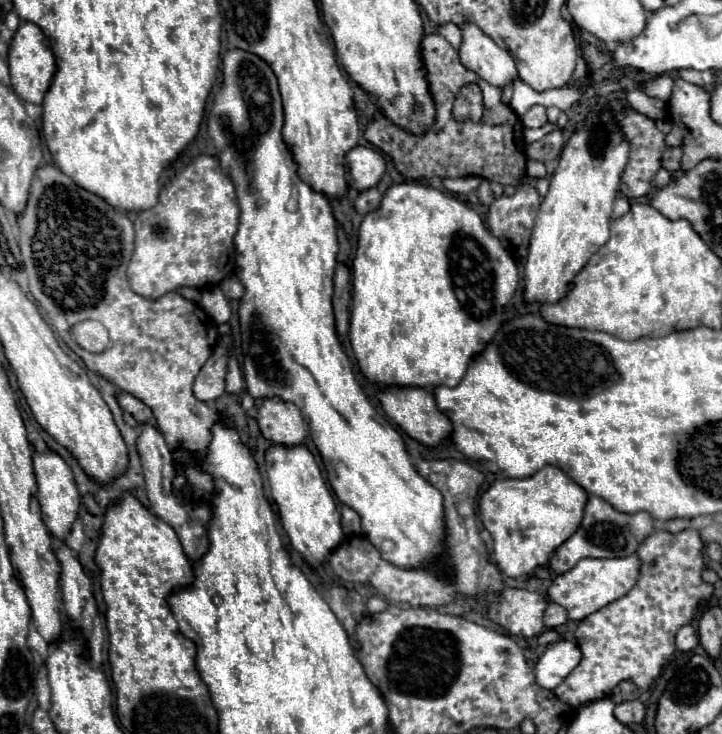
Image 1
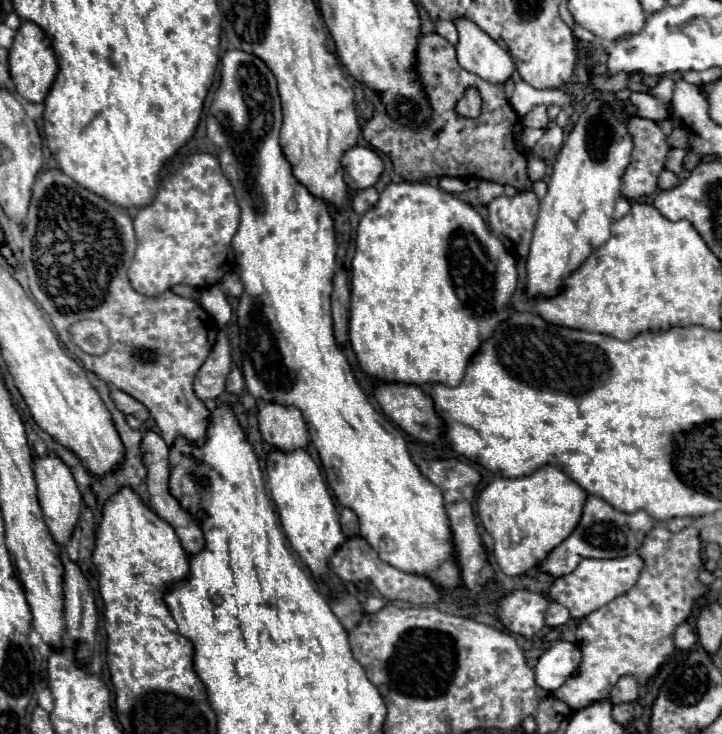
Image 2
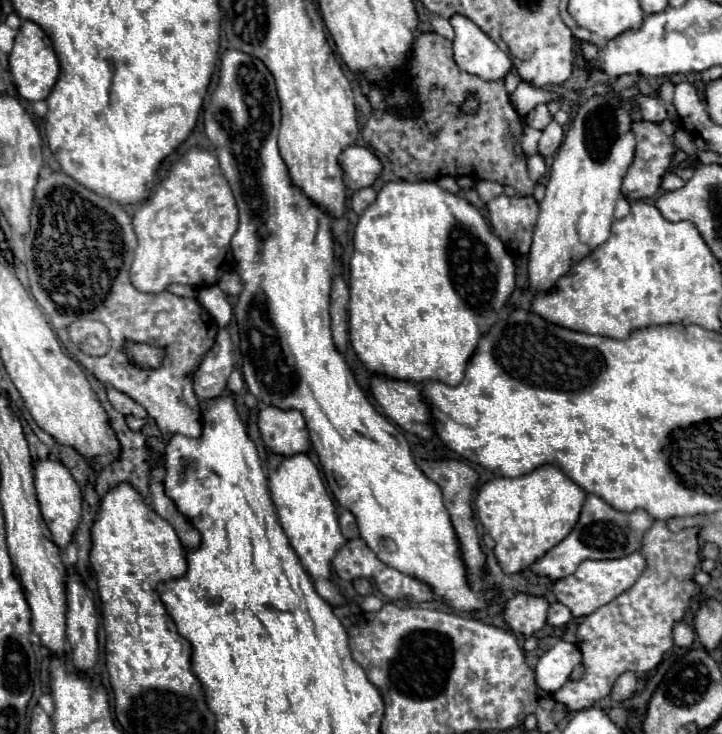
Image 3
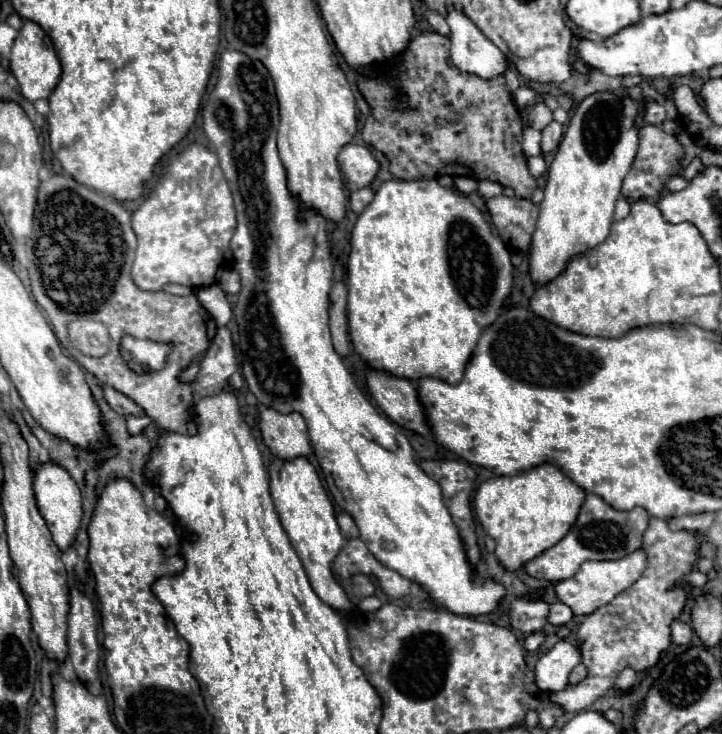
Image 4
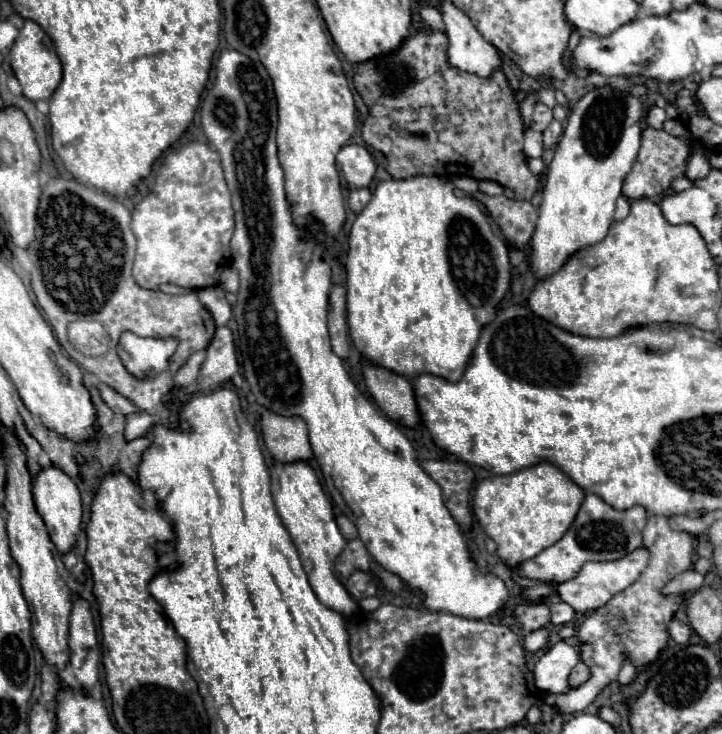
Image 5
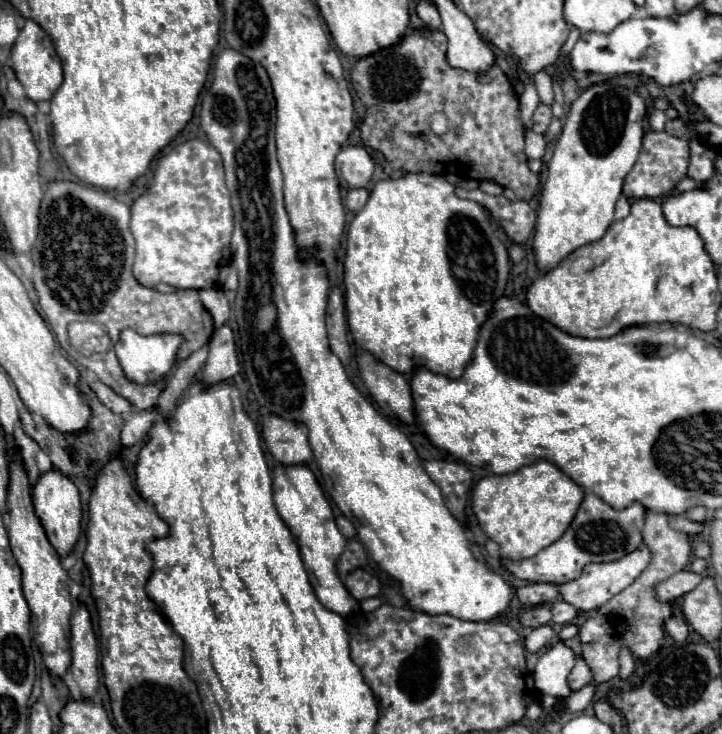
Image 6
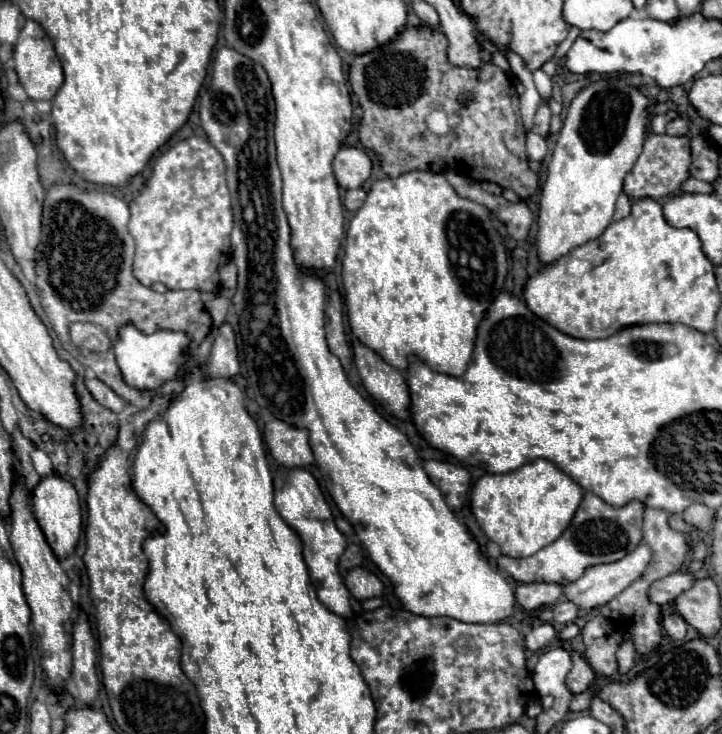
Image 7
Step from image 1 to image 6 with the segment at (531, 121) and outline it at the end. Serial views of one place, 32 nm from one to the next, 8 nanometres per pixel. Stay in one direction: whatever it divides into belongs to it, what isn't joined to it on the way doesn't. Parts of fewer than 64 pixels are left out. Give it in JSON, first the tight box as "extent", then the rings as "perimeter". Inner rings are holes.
{"extent":[532,104,552,134],"perimeter":[[[538,104],[538,108],[536,108],[532,120],[534,120],[532,130],[538,132],[538,134],[544,134],[546,128],[548,128],[548,124],[550,124],[550,120],[552,120],[552,110],[550,110],[550,106],[546,106],[546,104]]]}

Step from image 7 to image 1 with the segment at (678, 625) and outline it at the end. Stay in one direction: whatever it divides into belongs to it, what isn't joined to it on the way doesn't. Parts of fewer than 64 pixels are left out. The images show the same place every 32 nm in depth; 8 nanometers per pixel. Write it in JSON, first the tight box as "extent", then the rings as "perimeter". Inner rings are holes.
{"extent":[676,626,698,652],"perimeter":[[[682,626],[676,634],[676,646],[680,652],[692,652],[698,646],[698,634],[692,626]]]}

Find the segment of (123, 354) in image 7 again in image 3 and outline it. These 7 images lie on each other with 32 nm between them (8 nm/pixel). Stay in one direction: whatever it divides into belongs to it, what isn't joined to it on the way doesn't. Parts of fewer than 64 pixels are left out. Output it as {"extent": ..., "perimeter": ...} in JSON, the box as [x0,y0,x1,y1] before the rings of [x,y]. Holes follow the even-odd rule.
{"extent":[126,344,164,368],"perimeter":[[[126,344],[126,354],[128,354],[128,356],[132,358],[132,362],[138,364],[138,366],[156,368],[156,366],[160,366],[160,360],[162,360],[164,350],[162,350],[162,348],[148,346],[148,344]]]}

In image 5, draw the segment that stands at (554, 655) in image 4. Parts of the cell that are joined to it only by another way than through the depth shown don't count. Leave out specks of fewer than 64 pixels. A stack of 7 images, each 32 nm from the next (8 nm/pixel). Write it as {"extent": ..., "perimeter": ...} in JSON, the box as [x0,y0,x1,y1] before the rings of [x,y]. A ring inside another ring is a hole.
{"extent":[533,642,580,694],"perimeter":[[[556,642],[536,662],[533,670],[536,686],[546,694],[566,692],[570,688],[568,674],[578,664],[578,660],[580,654],[568,642]]]}

